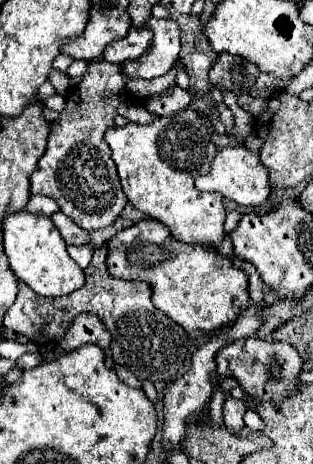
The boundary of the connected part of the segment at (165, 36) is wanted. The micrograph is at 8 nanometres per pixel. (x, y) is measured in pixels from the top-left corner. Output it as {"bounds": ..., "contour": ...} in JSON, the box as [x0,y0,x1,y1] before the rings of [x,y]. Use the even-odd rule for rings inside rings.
{"bounds":[120,19,180,79],"contour":[[[148,19],[148,28],[154,31],[154,45],[134,61],[124,61],[120,73],[128,79],[154,79],[170,71],[180,53],[180,31],[174,21]]]}

